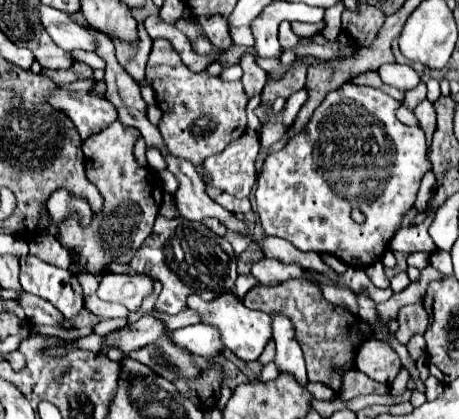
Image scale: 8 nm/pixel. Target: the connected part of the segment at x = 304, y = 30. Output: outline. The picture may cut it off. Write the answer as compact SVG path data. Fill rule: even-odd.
M322 19L318 23L301 23L301 22L292 22L291 27L294 32L301 37L309 37L317 34L326 26L325 19Z

